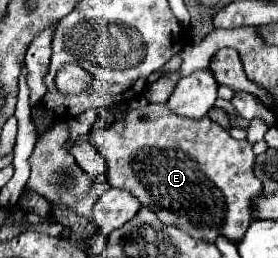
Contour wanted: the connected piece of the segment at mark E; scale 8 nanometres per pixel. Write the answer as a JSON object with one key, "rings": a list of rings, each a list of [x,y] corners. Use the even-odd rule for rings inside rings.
{"rings":[[[148,104],[128,112],[112,126],[92,130],[90,142],[104,156],[108,180],[112,186],[130,190],[146,208],[152,208],[164,224],[176,226],[196,240],[214,242],[224,234],[238,242],[246,228],[252,224],[252,200],[262,192],[262,184],[254,178],[254,152],[248,140],[234,140],[228,130],[212,122],[208,116],[202,120],[178,118],[166,104]]]}

